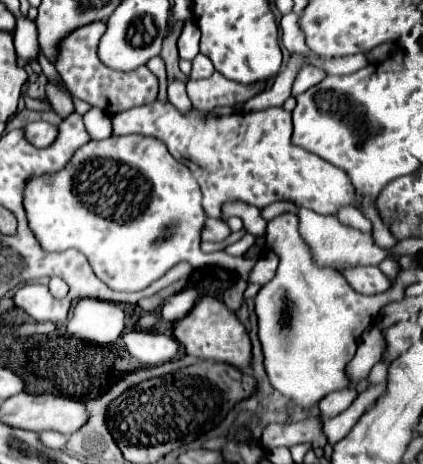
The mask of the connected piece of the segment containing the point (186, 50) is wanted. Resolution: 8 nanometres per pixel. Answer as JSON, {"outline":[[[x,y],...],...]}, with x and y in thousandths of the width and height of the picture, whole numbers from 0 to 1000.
{"outline":[[[442,41],[423,75],[423,88],[418,88],[428,127],[461,127],[461,119],[470,114],[470,80],[475,80],[470,58],[461,54],[461,45]]]}

